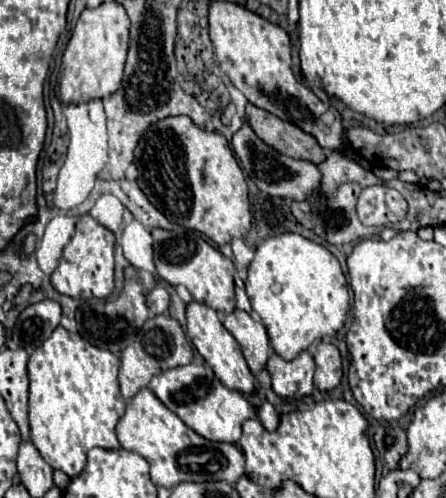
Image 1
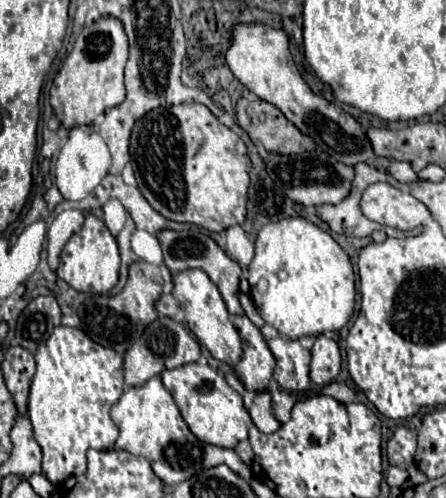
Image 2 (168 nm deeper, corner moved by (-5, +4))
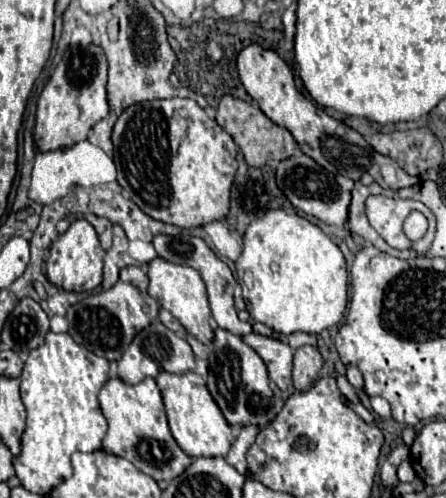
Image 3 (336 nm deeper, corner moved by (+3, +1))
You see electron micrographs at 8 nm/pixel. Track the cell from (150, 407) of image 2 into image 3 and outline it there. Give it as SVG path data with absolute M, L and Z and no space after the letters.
M110 378L100 390L98 402L102 402L102 414L108 420L108 434L102 442L102 450L130 460L140 472L154 480L170 482L192 464L192 458L178 446L168 428L164 402L154 378L146 378L134 386Z

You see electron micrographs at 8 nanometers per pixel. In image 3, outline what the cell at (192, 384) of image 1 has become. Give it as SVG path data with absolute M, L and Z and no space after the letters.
M160 372L156 376L156 384L164 398L172 436L176 438L180 448L184 448L184 452L188 452L192 458L200 458L200 456L222 456L224 458L236 438L224 414L220 412L218 404L210 396L206 380L198 376L196 372L186 372L186 374Z

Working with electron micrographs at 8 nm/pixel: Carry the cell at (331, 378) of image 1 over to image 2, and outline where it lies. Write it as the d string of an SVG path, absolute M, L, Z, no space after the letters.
M318 335L314 347L310 349L312 363L310 363L310 379L316 385L328 385L340 373L340 349L334 339Z

